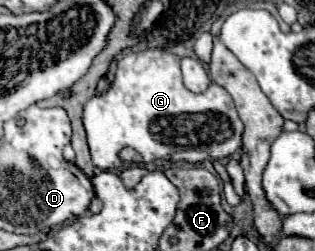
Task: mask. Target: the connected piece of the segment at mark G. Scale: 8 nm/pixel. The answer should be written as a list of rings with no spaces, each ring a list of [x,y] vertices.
[[[162,48],[132,52],[120,58],[112,86],[104,94],[100,96],[96,94],[94,98],[86,102],[82,122],[84,122],[94,166],[108,172],[120,170],[120,150],[124,148],[134,148],[136,152],[140,152],[144,164],[156,162],[158,158],[170,160],[170,162],[184,160],[190,164],[198,164],[208,158],[222,160],[242,148],[242,132],[244,132],[244,124],[228,92],[224,92],[222,86],[218,86],[216,82],[212,82],[206,92],[200,92],[200,94],[190,92],[182,84],[180,58]]]

